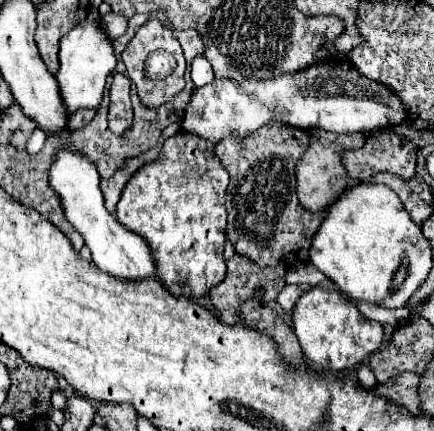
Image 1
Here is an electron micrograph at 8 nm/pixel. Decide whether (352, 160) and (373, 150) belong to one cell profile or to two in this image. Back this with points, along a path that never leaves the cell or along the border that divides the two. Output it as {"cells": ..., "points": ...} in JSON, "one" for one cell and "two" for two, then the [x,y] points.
{"cells":"one","points":[[364,158]]}

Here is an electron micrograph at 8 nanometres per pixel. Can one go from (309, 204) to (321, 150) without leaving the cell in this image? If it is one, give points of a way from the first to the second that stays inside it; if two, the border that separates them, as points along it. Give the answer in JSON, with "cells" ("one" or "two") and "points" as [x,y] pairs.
{"cells":"one","points":[[316,197]]}

